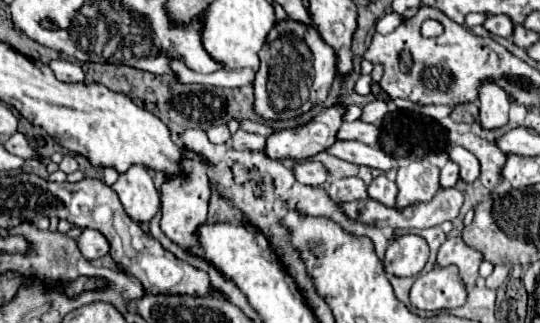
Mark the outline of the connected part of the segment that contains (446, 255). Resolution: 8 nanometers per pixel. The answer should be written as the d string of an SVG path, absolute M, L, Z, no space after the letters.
M462 236L448 238L438 250L436 264L440 268L452 266L452 264L458 266L464 286L472 288L472 286L476 286L476 280L478 280L478 268L482 264L482 252L466 246Z

